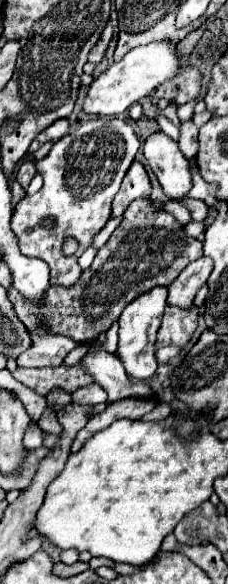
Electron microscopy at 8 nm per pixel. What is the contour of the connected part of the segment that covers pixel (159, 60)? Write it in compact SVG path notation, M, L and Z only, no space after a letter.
M154 42L148 46L138 46L130 50L120 62L108 66L102 74L98 74L92 84L88 86L82 110L90 116L106 118L106 116L118 116L126 112L134 102L140 102L146 98L152 90L156 90L162 82L170 80L176 70L180 68L180 62L176 58L176 46L168 42Z

